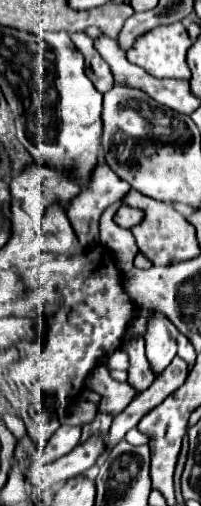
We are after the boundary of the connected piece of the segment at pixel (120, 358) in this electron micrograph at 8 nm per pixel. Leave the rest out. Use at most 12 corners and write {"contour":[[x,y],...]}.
{"contour":[[116,351],[108,369],[122,369],[130,367],[128,355],[124,351]]}

